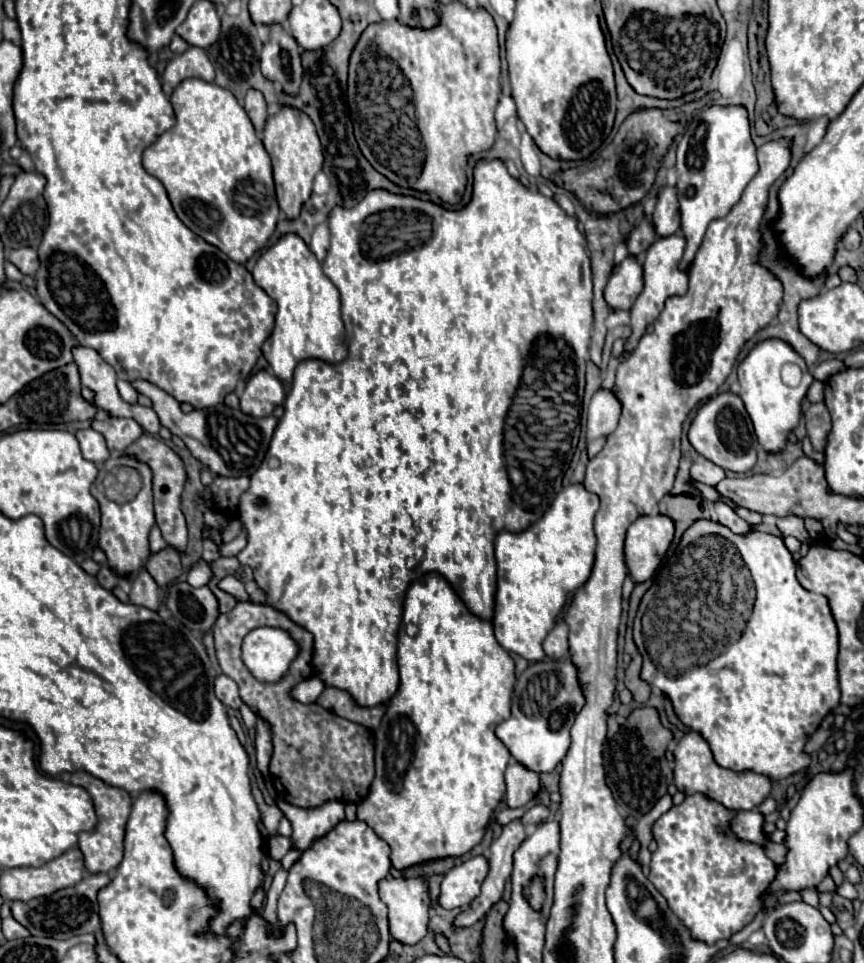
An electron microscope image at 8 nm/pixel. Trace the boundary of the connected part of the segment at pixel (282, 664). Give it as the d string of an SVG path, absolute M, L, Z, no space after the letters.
M256 627L242 639L242 661L262 683L280 681L298 653L298 641L280 627Z

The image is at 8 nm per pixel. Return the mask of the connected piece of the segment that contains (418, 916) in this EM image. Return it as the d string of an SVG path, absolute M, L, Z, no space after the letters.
M386 877L378 883L378 889L380 889L380 899L388 907L392 937L398 941L408 941L408 945L420 941L428 929L428 909L430 909L428 881L420 877Z

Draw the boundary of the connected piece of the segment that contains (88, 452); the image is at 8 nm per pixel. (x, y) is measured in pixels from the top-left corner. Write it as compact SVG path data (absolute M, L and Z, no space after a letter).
M94 429L78 431L76 433L76 439L80 443L80 449L82 449L84 459L88 459L90 463L100 465L100 463L104 463L110 457L110 451L106 447L104 437L100 437L100 433L96 433Z

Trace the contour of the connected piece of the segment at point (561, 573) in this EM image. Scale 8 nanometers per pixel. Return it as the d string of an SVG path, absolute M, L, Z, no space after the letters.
M582 483L564 487L548 511L520 533L500 531L496 535L498 589L494 607L494 635L498 643L528 661L542 661L542 641L562 613L566 599L582 587L594 565L596 537L592 529L598 511L598 495L584 489Z

